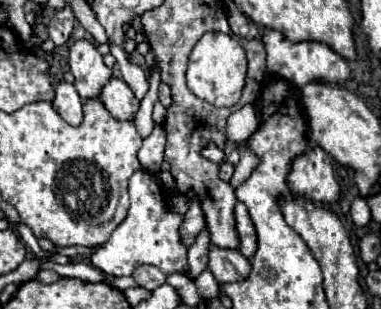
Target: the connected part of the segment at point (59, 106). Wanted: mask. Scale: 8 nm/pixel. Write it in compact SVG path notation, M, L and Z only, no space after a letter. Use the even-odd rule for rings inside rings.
M60 82L56 86L56 98L52 102L54 110L72 126L82 124L82 98L70 82Z

